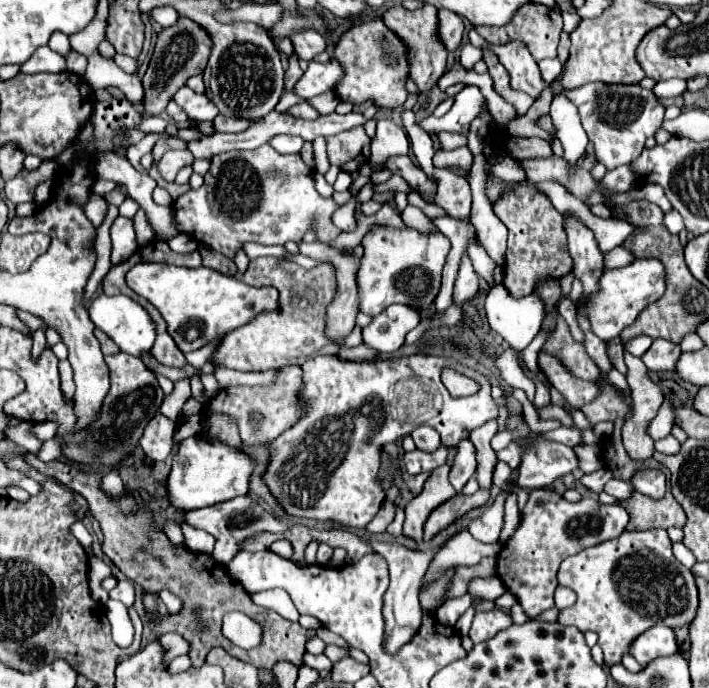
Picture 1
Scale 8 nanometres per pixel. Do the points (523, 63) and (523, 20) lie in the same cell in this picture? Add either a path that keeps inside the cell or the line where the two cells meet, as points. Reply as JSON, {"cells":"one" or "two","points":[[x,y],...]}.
{"cells":"two","points":[[475,28],[477,33],[489,44],[504,46],[512,41],[520,40],[524,42],[538,63]]}

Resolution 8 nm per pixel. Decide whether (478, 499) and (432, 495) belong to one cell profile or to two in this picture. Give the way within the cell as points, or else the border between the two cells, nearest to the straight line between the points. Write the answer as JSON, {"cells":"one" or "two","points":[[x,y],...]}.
{"cells":"two","points":[[425,540],[424,525],[431,512],[434,512],[435,508],[438,508],[458,493]]}

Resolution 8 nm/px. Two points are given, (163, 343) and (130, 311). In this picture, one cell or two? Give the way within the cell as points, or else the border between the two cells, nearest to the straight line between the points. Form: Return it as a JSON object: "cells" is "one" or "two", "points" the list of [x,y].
{"cells":"two","points":[[141,306],[155,323],[156,338],[150,351]]}

